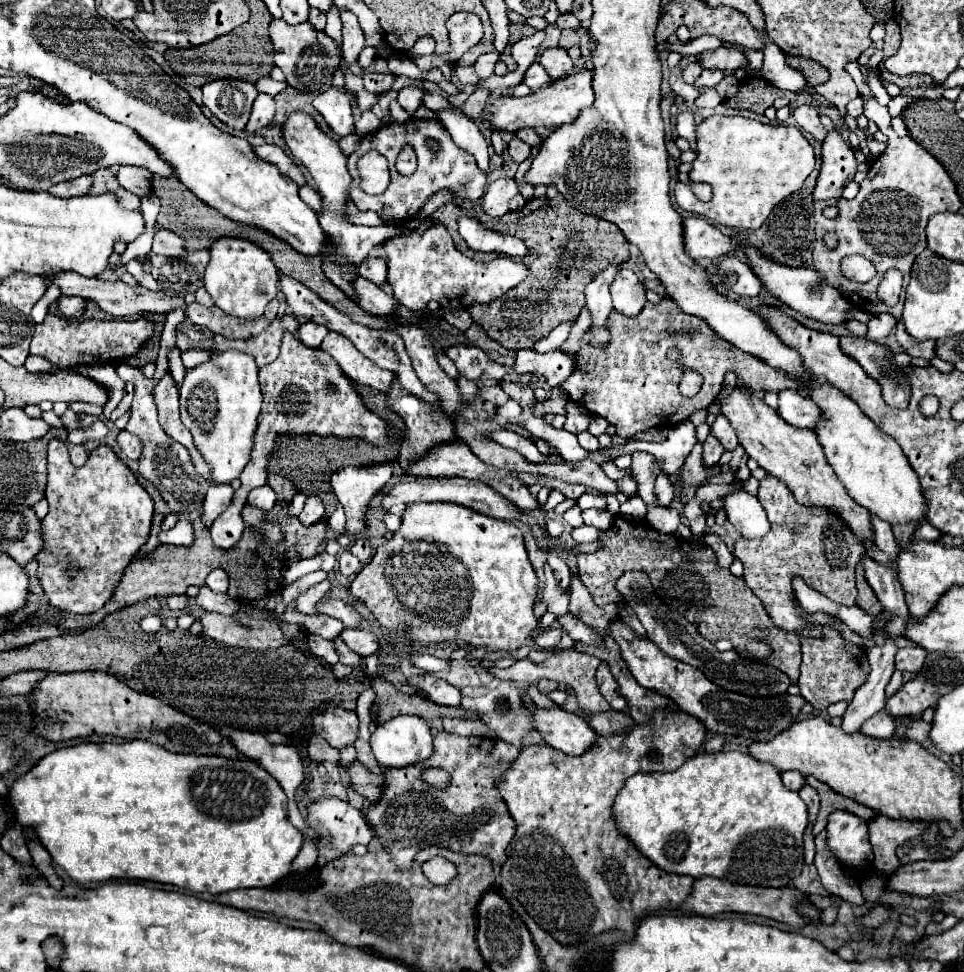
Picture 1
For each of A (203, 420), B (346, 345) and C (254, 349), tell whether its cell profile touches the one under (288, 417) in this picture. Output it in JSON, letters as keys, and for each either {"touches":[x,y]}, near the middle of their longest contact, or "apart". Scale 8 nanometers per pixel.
{"A":{"touches":[258,422]},"B":{"touches":[336,363]},"C":{"touches":[280,346]}}

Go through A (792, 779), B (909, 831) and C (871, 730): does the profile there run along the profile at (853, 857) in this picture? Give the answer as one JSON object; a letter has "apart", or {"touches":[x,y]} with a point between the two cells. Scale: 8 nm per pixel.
{"A":"apart","B":{"touches":[871,844]},"C":"apart"}

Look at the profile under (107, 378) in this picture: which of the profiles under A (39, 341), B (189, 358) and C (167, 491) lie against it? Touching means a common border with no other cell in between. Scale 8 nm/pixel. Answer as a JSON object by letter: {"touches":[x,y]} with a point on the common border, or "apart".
{"A":{"touches":[95,364]},"B":"apart","C":{"touches":[118,374]}}

